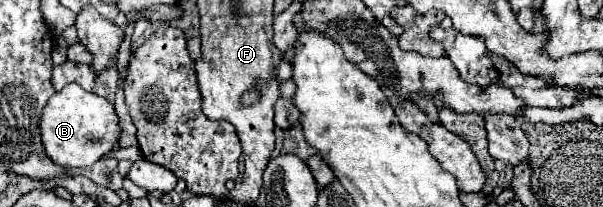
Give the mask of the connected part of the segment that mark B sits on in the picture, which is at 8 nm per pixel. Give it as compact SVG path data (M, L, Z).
M66 85L54 93L40 115L40 137L46 155L60 167L90 167L106 157L118 143L120 127L114 107L78 85Z

